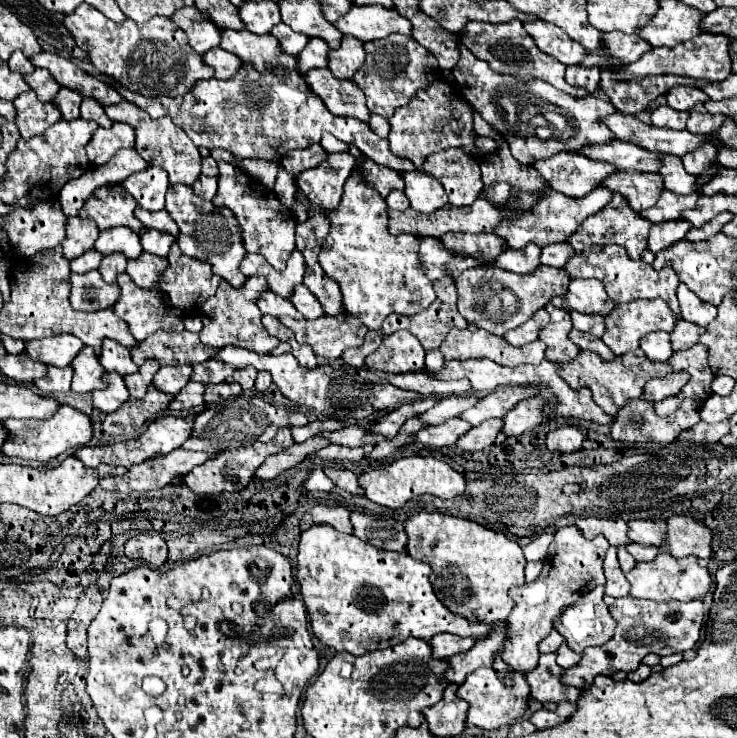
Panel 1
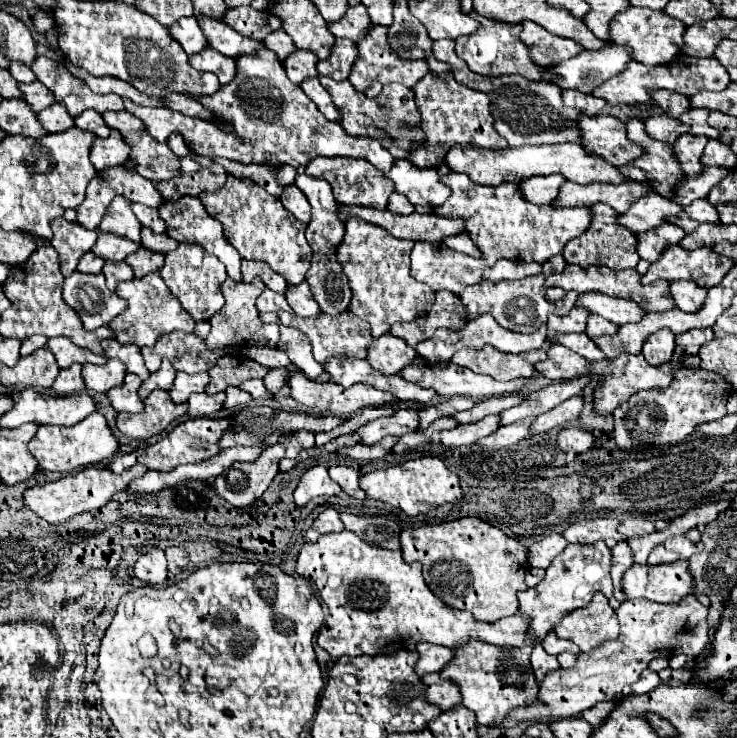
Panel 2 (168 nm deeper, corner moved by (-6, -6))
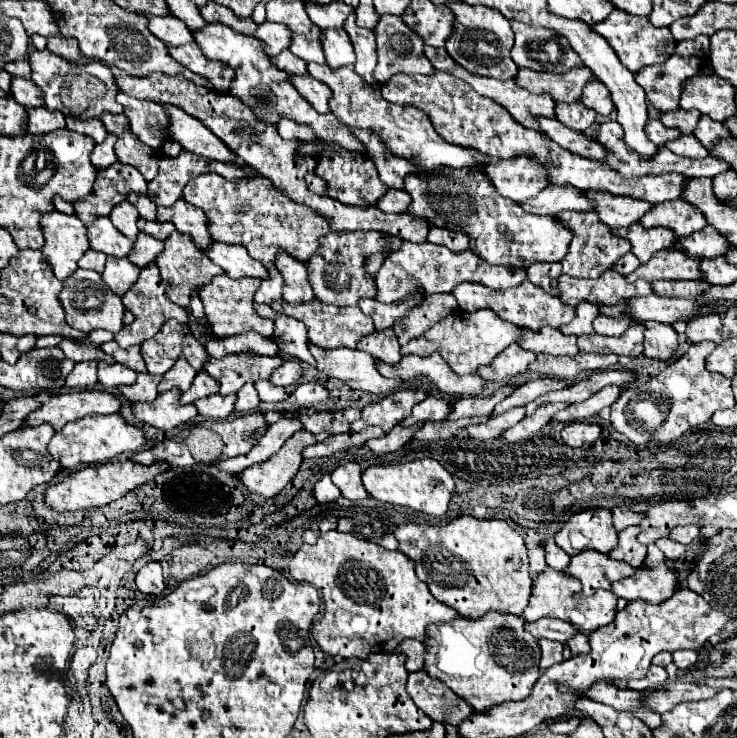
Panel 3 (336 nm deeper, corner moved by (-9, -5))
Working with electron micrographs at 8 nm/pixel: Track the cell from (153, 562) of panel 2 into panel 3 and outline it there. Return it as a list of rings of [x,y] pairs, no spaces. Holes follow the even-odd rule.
[[[149,562],[145,564],[135,578],[135,584],[141,592],[145,594],[161,594],[165,584],[163,584],[163,574],[161,574],[161,564],[159,562]]]

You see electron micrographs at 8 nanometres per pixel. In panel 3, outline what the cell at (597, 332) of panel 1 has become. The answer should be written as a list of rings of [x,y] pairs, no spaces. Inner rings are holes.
[[[599,314],[595,318],[593,326],[595,326],[595,332],[597,334],[603,334],[603,336],[619,336],[619,334],[623,334],[631,326],[631,322],[623,322],[623,318],[607,318],[607,316],[601,316]]]

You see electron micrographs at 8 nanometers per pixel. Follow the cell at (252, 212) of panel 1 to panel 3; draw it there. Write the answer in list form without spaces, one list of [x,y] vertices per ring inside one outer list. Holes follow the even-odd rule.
[[[215,172],[201,174],[185,186],[183,198],[207,214],[211,238],[215,238],[215,242],[245,246],[251,258],[265,266],[275,264],[279,250],[285,250],[299,262],[307,262],[315,252],[319,236],[329,232],[323,216],[307,210],[305,206],[295,206],[295,202],[289,202],[283,194],[271,190],[271,182],[263,176],[225,180]]]

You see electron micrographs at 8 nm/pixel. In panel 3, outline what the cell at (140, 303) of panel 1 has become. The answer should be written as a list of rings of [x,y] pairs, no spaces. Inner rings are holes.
[[[151,262],[151,266],[143,268],[137,282],[123,294],[123,304],[125,308],[135,316],[135,320],[131,324],[127,324],[119,334],[115,334],[115,342],[121,346],[121,348],[129,348],[129,346],[135,346],[135,344],[141,344],[145,342],[147,338],[151,338],[153,334],[157,334],[161,330],[161,326],[175,318],[177,322],[181,324],[189,324],[189,312],[183,310],[181,306],[175,306],[169,298],[167,298],[167,284],[161,280],[159,276],[159,268],[155,266],[155,262]]]

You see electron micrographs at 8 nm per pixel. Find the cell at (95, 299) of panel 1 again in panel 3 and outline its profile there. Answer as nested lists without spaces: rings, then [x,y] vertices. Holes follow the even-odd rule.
[[[77,268],[77,272],[63,282],[63,290],[59,294],[59,300],[67,314],[67,324],[75,330],[81,330],[83,334],[89,334],[93,330],[109,330],[117,334],[123,328],[125,318],[125,306],[121,304],[121,298],[107,288],[101,274],[95,270],[83,270]]]

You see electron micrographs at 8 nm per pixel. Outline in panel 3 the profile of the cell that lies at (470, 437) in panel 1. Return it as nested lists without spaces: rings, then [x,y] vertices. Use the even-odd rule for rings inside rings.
[[[551,404],[551,406],[541,406],[541,410],[535,410],[535,414],[525,416],[515,428],[505,430],[505,432],[501,434],[501,438],[507,440],[507,442],[521,442],[521,440],[525,440],[525,438],[535,436],[535,434],[551,420],[551,416],[553,416],[557,410],[561,410],[563,406],[567,406],[567,404],[559,404],[559,406],[555,406],[555,404]]]

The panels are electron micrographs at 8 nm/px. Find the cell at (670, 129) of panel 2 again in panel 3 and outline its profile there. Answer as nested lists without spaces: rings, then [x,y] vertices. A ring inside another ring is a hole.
[[[653,118],[653,120],[647,122],[645,134],[647,134],[647,138],[649,138],[651,142],[655,142],[657,146],[663,146],[665,142],[669,142],[671,136],[673,136],[673,138],[679,138],[679,136],[681,136],[681,132],[679,132],[677,128],[667,128],[659,118]]]

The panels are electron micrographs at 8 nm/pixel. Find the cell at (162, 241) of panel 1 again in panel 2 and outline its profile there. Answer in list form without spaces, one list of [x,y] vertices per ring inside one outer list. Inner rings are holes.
[[[142,227],[142,245],[152,251],[162,251],[162,253],[168,253],[178,247],[178,243],[172,237],[168,237],[166,233],[154,233],[148,227]]]

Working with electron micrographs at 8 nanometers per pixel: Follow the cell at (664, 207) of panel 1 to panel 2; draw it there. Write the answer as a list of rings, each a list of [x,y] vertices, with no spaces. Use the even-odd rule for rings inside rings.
[[[646,195],[644,199],[636,199],[632,207],[618,215],[618,223],[628,227],[634,233],[648,231],[666,221],[666,215],[678,215],[682,207],[672,199],[664,199],[662,195]]]

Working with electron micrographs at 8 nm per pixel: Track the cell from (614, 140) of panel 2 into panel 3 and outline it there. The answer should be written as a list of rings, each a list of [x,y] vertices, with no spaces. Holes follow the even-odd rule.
[[[539,118],[539,124],[541,124],[541,130],[553,142],[557,142],[561,148],[573,154],[579,154],[589,160],[603,160],[607,156],[607,148],[595,136],[587,136],[585,132],[571,130],[563,126],[559,120],[551,120],[551,118]]]

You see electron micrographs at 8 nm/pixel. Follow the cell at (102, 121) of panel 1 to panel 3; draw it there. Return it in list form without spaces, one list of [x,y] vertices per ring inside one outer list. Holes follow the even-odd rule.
[[[67,118],[67,128],[91,136],[95,142],[103,142],[107,136],[107,128],[99,118],[89,118],[89,120],[79,120],[79,118]]]

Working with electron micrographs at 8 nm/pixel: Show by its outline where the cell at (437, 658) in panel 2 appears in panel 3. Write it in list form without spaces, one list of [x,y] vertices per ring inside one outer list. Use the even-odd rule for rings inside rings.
[[[419,640],[401,642],[399,650],[407,656],[407,670],[409,672],[425,668],[425,650],[427,650],[427,646],[423,642],[419,642]]]

